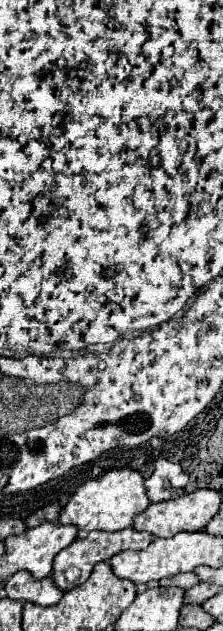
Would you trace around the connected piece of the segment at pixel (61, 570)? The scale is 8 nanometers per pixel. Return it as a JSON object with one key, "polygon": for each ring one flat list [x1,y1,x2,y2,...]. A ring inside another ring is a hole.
{"polygon":[[127,527,123,531,115,531,115,533,91,531,91,533,87,533,87,537,77,539,73,545,65,547,55,557,55,563,53,563,53,579,55,579,55,583,57,583,59,589,69,591,69,589,77,587,77,585,81,585,83,581,87,581,87,577,91,575,95,563,107,561,107,559,111,559,113,555,117,555,117,553,121,553,125,549,145,549,153,539,155,537,151,533,143,533,143,531,137,531,133,527]]}

